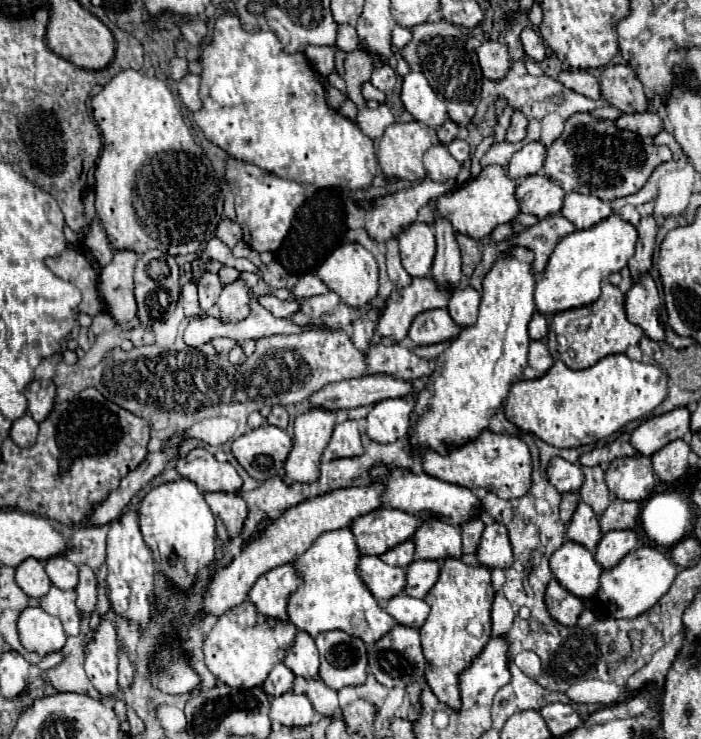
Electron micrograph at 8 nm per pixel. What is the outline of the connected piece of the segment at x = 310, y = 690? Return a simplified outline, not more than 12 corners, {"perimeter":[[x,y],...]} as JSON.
{"perimeter":[[320,679],[294,681],[294,693],[310,699],[314,709],[330,717],[340,705],[336,691]]}

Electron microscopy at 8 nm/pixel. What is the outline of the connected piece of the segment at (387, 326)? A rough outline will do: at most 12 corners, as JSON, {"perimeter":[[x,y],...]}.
{"perimeter":[[432,277],[412,279],[390,295],[378,337],[398,343],[412,319],[446,307],[452,289]]}

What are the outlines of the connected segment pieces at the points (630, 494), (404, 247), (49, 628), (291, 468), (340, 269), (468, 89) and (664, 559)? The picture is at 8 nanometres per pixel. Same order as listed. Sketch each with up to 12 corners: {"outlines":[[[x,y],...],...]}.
{"outlines":[[[650,457],[614,459],[606,471],[612,495],[644,501],[656,485]],[[414,221],[400,235],[410,277],[430,275],[434,229]],[[40,607],[18,619],[26,651],[40,657],[66,645],[62,623]],[[314,407],[294,421],[284,483],[316,483],[334,413]],[[358,243],[340,245],[318,269],[354,309],[378,295],[378,265]],[[462,39],[418,43],[422,73],[448,117],[470,123],[482,71]],[[644,545],[602,573],[598,599],[634,619],[658,603],[680,567]]]}

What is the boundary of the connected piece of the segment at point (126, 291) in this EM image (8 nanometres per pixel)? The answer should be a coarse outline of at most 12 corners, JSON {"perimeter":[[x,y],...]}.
{"perimeter":[[116,251],[98,275],[106,313],[118,325],[136,317],[136,253]]}

